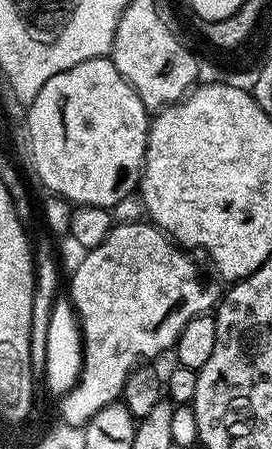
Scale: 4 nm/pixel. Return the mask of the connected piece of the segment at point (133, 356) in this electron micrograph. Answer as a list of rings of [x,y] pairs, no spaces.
[[[117,222],[102,245],[83,252],[84,260],[72,275],[70,298],[83,335],[83,367],[75,385],[59,400],[60,419],[72,426],[83,427],[98,409],[117,402],[123,396],[126,377],[131,371],[163,351],[171,352],[182,329],[186,329],[194,317],[209,314],[222,298],[221,284],[211,283],[185,248],[165,235],[155,223],[143,222]]]

